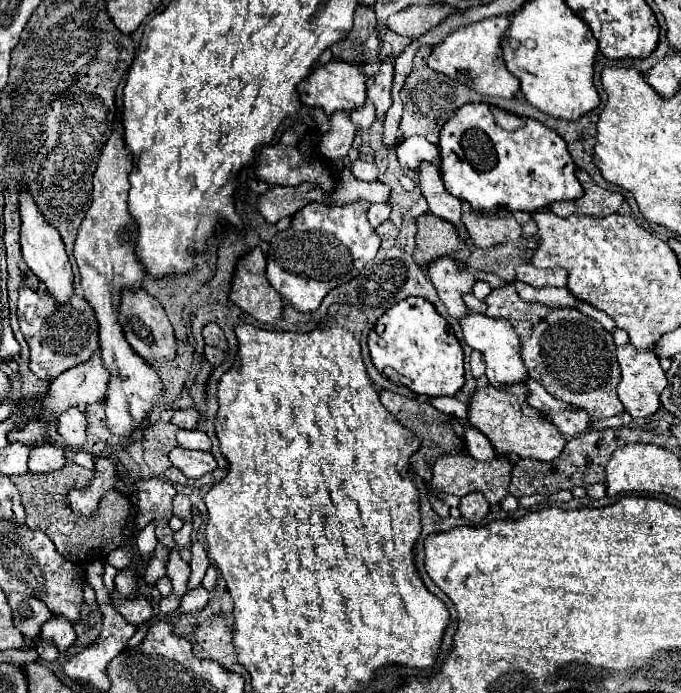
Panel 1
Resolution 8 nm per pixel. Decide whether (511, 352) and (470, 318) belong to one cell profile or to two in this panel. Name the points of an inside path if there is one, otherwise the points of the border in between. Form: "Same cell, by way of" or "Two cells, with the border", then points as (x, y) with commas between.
Same cell, by way of (493, 332)

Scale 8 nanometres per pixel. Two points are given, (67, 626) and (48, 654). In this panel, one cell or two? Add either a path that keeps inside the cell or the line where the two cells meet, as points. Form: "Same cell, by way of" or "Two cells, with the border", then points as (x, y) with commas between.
Two cells, with the border (40, 636), (44, 639), (44, 642), (54, 643), (54, 646), (60, 651), (61, 654)

